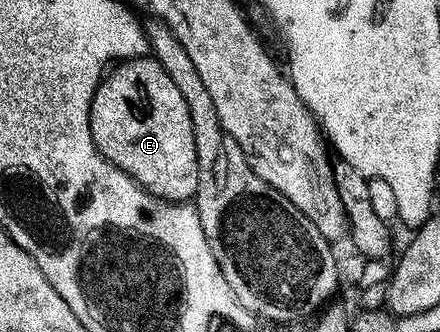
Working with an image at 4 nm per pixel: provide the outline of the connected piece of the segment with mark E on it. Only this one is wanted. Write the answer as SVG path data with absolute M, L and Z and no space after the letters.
M151 55L117 63L101 79L90 106L90 134L101 154L135 184L142 185L157 201L188 202L195 197L198 190L198 158L194 150L190 110L170 74L166 74L166 70L162 70L160 63Z

